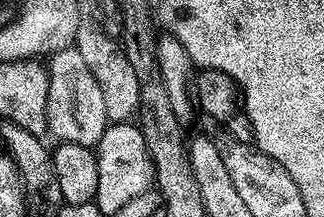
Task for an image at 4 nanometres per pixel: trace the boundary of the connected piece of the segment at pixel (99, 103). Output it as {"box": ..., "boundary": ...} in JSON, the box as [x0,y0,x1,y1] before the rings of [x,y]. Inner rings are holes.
{"box":[46,46,108,148],"boundary":[[[71,46],[49,57],[47,90],[46,126],[49,135],[54,135],[55,141],[58,142],[89,148],[97,146],[108,126],[104,97],[100,94],[100,85],[97,84],[96,78],[92,78],[92,70],[88,70],[77,48]]]}

